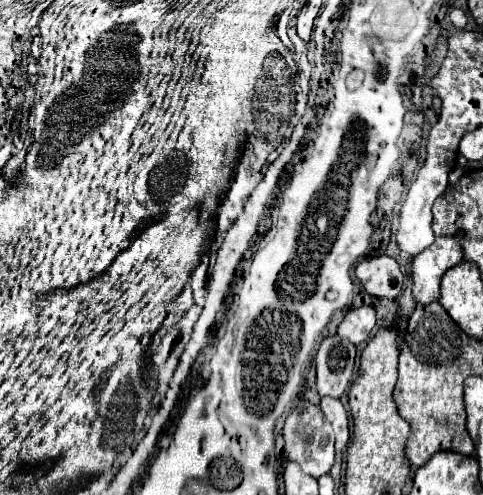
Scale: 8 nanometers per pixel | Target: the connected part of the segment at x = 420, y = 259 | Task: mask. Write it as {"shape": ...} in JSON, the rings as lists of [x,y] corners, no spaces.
{"shape":[[[436,237],[436,241],[426,247],[420,255],[414,257],[412,263],[412,277],[414,277],[414,297],[420,303],[432,303],[440,295],[440,279],[446,273],[446,269],[458,265],[464,259],[464,247],[460,247],[460,239],[452,237]]]}

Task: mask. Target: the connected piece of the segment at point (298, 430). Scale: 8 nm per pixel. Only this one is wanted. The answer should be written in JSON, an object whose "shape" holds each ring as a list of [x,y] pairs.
{"shape":[[[302,399],[286,417],[282,433],[286,439],[286,445],[284,445],[286,457],[290,461],[298,463],[304,473],[318,479],[330,471],[330,467],[334,463],[334,431],[332,431],[332,425],[328,423],[328,419],[324,419],[324,413],[320,411],[318,405]]]}

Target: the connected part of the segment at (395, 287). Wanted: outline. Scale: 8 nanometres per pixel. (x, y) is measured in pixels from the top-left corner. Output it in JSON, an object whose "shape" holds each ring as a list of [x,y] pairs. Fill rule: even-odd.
{"shape":[[[388,255],[368,257],[358,263],[356,277],[372,297],[396,299],[404,285],[404,275],[396,259]]]}

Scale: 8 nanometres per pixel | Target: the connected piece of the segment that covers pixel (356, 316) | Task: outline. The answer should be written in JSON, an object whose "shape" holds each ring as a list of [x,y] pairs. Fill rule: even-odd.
{"shape":[[[358,307],[350,309],[344,321],[338,325],[338,335],[348,339],[354,345],[368,341],[372,329],[376,325],[376,311],[374,307]]]}

